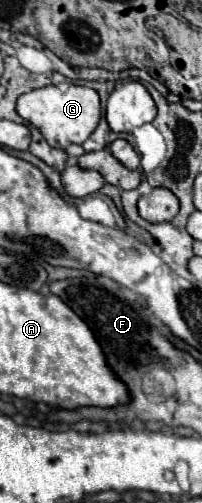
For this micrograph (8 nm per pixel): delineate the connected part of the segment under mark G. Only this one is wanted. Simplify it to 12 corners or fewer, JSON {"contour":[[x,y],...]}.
{"contour":[[43,86],[17,112],[51,146],[83,144],[101,102],[87,86]]}

